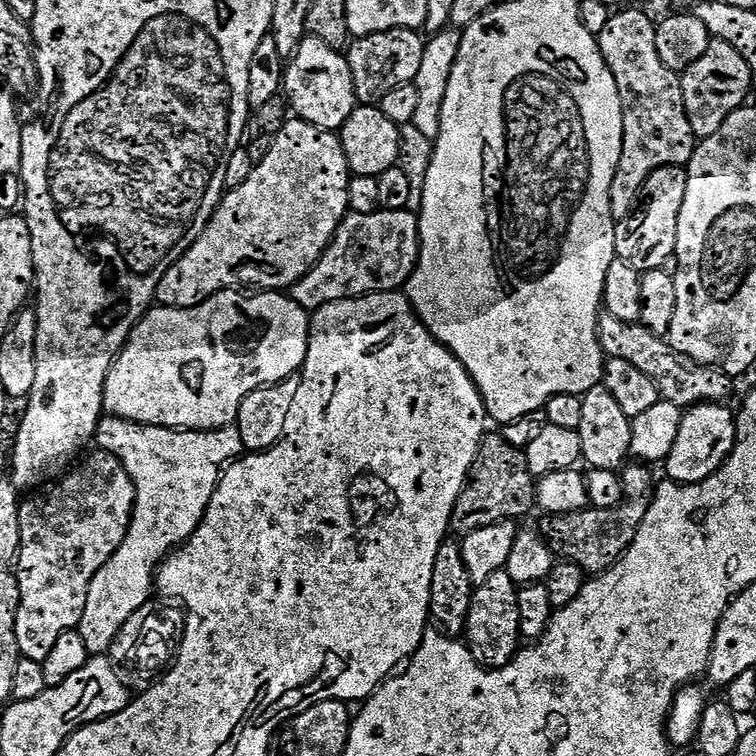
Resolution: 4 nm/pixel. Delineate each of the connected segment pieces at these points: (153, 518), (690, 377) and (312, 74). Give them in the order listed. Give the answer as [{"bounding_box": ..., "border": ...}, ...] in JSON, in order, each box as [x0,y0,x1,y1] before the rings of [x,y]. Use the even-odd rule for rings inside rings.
[{"bounding_box":[78,416,245,656],"border":[[[117,416],[101,419],[94,437],[99,451],[109,452],[126,470],[130,482],[134,484],[136,501],[132,507],[132,521],[126,530],[126,538],[122,538],[122,546],[114,550],[114,554],[94,574],[90,582],[90,590],[86,594],[86,610],[82,614],[82,622],[78,629],[84,648],[92,656],[103,656],[111,649],[114,638],[122,626],[143,604],[154,596],[156,574],[162,561],[171,556],[181,544],[198,530],[206,510],[210,506],[210,498],[214,498],[216,488],[220,485],[221,475],[226,465],[245,455],[242,434],[237,428],[219,428],[213,432],[186,432],[179,428],[155,428],[149,424],[134,424]]]},{"bounding_box":[599,313,735,410],"border":[[[603,313],[599,322],[599,344],[605,357],[629,362],[658,387],[662,400],[682,410],[702,403],[725,403],[734,392],[735,379],[716,368],[693,366],[681,360],[663,337],[656,336],[640,323],[626,323]]]},{"bounding_box":[282,35,358,132],"border":[[[305,35],[297,52],[287,61],[283,69],[282,92],[288,95],[297,117],[328,132],[343,128],[350,114],[358,106],[354,78],[350,74],[348,57],[344,52],[335,52],[322,38]]]}]

